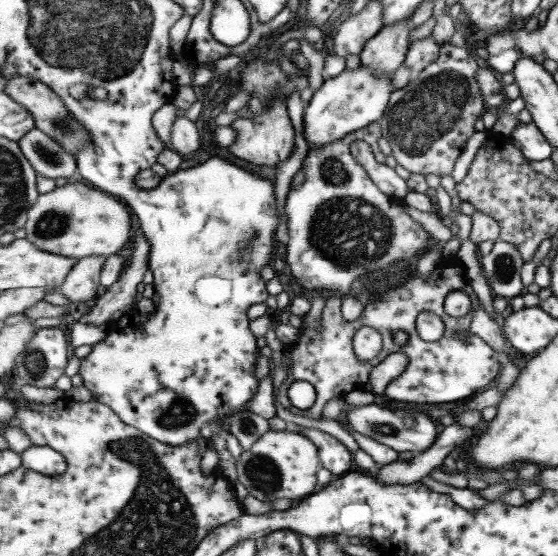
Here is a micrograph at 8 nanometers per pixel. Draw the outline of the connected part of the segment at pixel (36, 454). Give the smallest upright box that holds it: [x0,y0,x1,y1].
[23,445,69,477]

